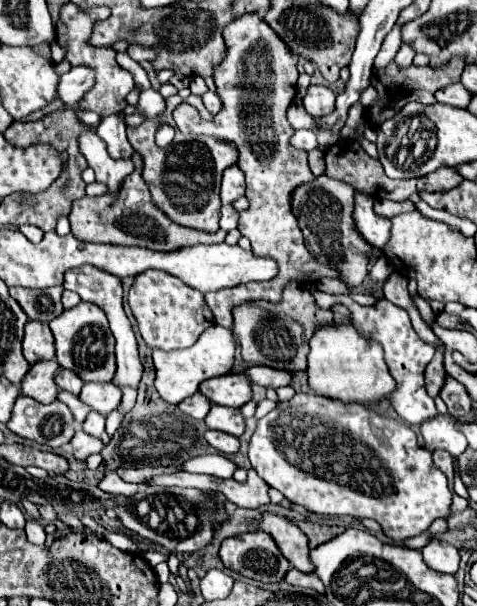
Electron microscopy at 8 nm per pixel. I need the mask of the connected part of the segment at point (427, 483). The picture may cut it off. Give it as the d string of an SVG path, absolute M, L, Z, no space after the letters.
M297 393L291 401L287 403L277 403L277 407L267 413L259 423L257 423L257 429L251 437L251 443L249 443L249 459L251 459L251 465L253 469L257 471L257 475L269 485L269 487L275 487L279 489L289 501L309 509L309 511L315 511L315 513L325 513L325 515L355 515L355 517L369 517L369 519L375 519L381 527L383 527L383 533L389 535L393 541L401 543L403 539L407 537L415 537L423 531L429 529L429 525L437 519L437 517L449 517L449 505L451 505L451 491L449 491L449 485L447 485L447 477L435 469L433 461L431 461L431 453L427 453L419 443L417 443L417 435L411 431L409 425L405 423L399 423L395 419L387 419L387 417L381 417L377 415L373 409L367 409L365 405L343 405L339 401L331 401L331 399L325 399L325 397L319 397L319 395L313 395L313 393Z

